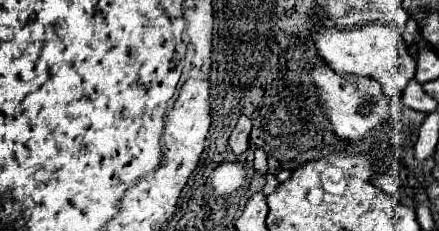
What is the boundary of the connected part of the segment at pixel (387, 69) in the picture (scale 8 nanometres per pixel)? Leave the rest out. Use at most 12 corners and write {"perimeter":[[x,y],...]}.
{"perimeter":[[393,26],[325,28],[309,38],[339,74],[375,78],[387,98],[415,76]]}

